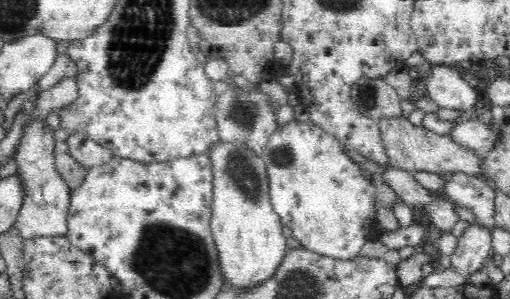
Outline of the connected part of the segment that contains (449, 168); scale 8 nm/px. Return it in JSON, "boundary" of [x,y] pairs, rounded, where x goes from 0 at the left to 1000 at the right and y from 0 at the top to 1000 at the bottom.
{"boundary":[[[788,388],[747,391],[739,401],[755,502],[761,512],[765,562],[786,565],[808,579],[810,572],[853,575],[863,585],[890,585],[896,575],[961,605],[963,595],[947,562],[949,535],[933,502],[890,472],[882,448],[867,452],[843,438],[829,421],[822,425],[804,411],[800,395]]]}

